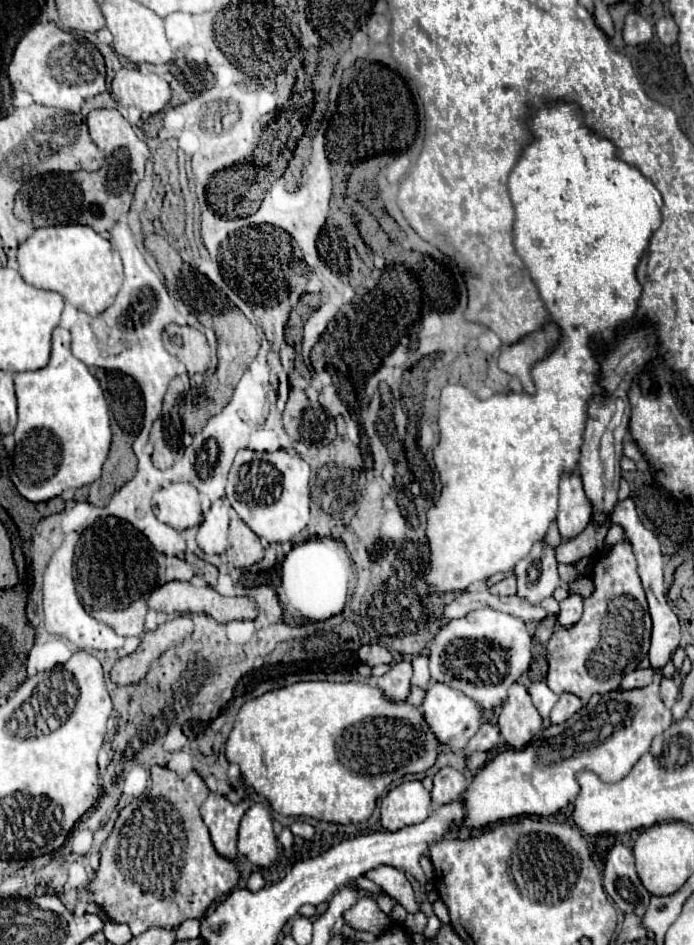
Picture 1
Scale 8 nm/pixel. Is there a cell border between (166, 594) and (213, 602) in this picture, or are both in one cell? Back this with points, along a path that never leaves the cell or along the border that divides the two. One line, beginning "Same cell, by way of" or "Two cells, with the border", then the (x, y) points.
Same cell, by way of (188, 595)

